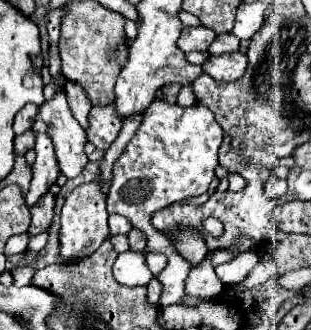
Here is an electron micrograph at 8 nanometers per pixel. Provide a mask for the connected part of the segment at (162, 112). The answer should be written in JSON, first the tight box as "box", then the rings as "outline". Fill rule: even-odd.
{"box":[107,100,223,306],"outline":[[[163,100],[153,102],[147,116],[127,144],[123,154],[113,164],[113,180],[107,194],[107,212],[127,216],[135,228],[141,228],[147,236],[147,250],[167,256],[167,268],[159,274],[163,286],[163,306],[177,304],[185,296],[185,276],[193,268],[163,236],[153,224],[149,224],[153,212],[185,200],[189,196],[205,194],[211,180],[215,178],[217,152],[221,146],[223,130],[217,124],[213,112],[201,104],[189,108],[179,108],[177,104],[167,104]]]}

